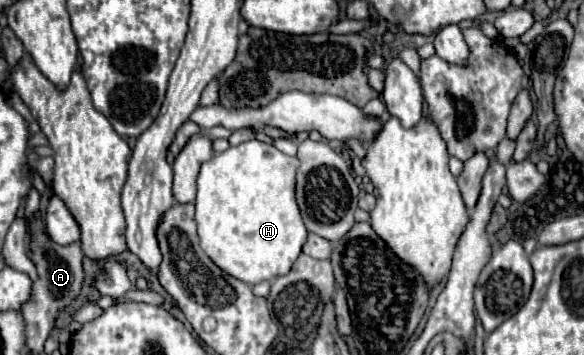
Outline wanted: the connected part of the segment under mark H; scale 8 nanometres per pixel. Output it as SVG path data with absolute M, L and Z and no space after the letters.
M216 139L213 148L215 156L200 168L198 194L194 200L202 250L220 270L250 286L288 274L308 234L295 197L296 170L300 162L294 156L282 154L272 144L262 144L258 140L230 146L227 139Z

